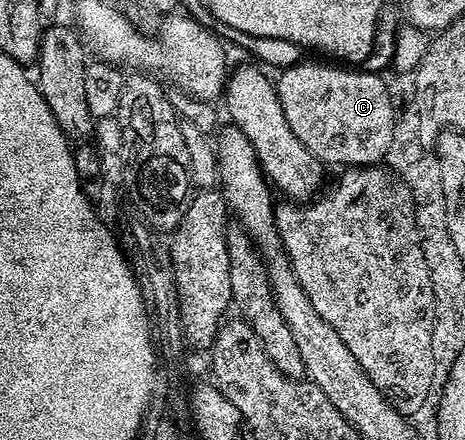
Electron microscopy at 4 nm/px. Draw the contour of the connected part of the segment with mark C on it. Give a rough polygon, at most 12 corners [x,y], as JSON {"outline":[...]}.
{"outline":[[302,60],[275,85],[322,164],[376,166],[395,146],[385,82]]}

